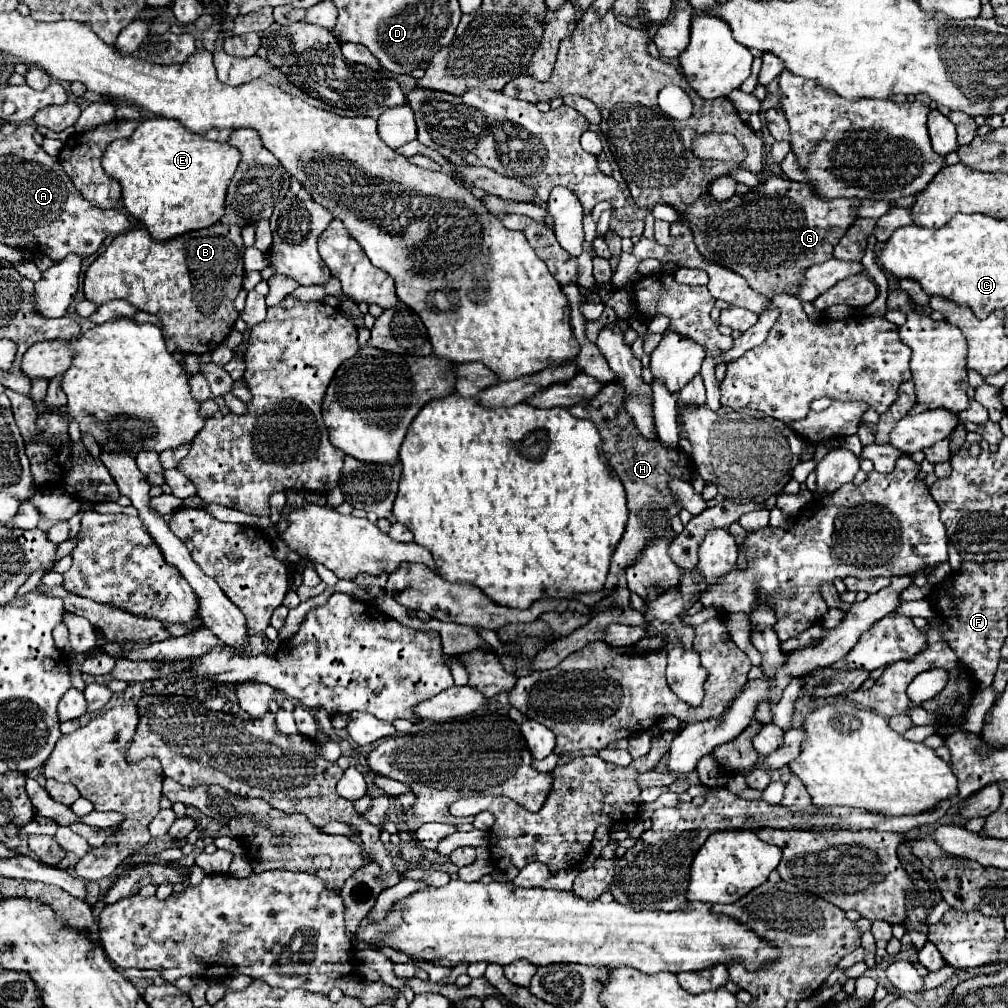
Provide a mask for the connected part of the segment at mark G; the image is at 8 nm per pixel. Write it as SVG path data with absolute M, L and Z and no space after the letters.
M772 177L760 183L756 189L748 191L742 197L732 197L724 203L706 197L704 201L696 201L690 211L688 219L692 221L692 231L700 253L714 263L720 263L736 273L740 273L756 291L772 299L778 291L788 291L794 283L802 281L802 273L816 263L824 263L832 259L834 245L842 239L848 227L856 221L856 213L860 207L860 199L820 199L816 197L808 183L790 181L784 177Z

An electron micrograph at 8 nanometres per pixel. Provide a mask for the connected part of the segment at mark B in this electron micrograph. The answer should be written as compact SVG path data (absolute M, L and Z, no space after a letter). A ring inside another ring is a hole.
M216 223L164 243L154 241L146 229L130 229L118 235L88 267L84 295L96 305L124 299L140 311L154 313L164 325L170 353L212 353L230 335L238 317L232 303L242 289L242 255L244 245L238 227Z

